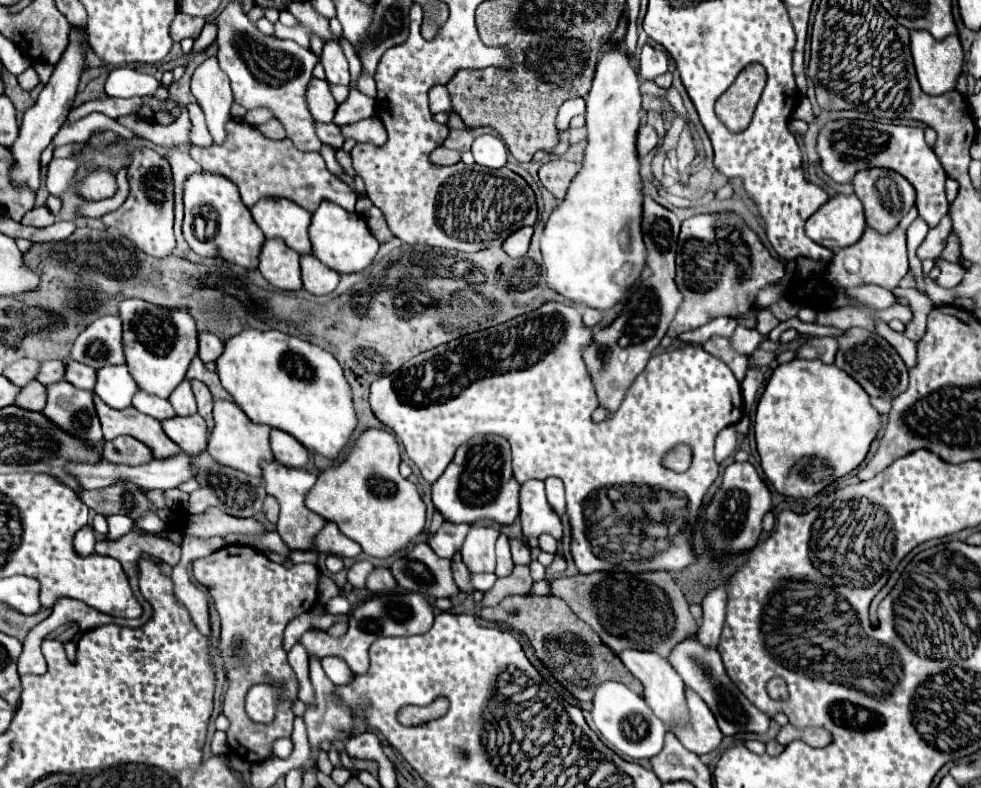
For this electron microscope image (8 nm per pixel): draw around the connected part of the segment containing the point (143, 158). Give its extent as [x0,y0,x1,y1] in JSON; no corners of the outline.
[102,148,176,258]

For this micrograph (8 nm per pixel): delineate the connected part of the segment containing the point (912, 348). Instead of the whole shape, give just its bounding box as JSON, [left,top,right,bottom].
[876,322,916,368]

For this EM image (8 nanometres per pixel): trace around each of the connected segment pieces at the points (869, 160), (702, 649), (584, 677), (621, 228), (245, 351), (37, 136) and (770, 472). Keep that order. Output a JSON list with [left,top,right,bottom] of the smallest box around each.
[[816,120,948,228],[668,634,770,734],[480,596,642,702],[540,44,646,310],[216,330,356,458],[8,30,86,192],[754,358,880,498]]

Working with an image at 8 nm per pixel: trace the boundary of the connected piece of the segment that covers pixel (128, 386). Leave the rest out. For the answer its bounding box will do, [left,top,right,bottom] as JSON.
[94,364,138,408]

